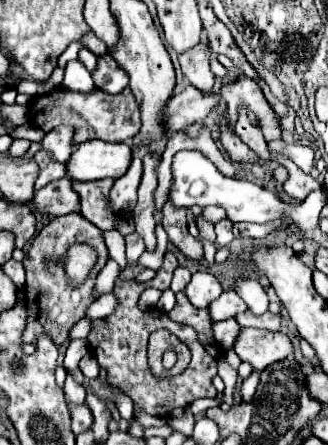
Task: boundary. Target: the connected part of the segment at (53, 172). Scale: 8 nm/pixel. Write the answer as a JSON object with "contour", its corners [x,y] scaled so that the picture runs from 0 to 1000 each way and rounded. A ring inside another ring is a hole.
{"contour":[[[143,339],[107,344],[107,362],[119,371],[119,398],[107,407],[107,429],[125,425],[125,420],[137,420],[155,407],[174,407],[174,402],[198,398],[198,371],[162,362]]]}

